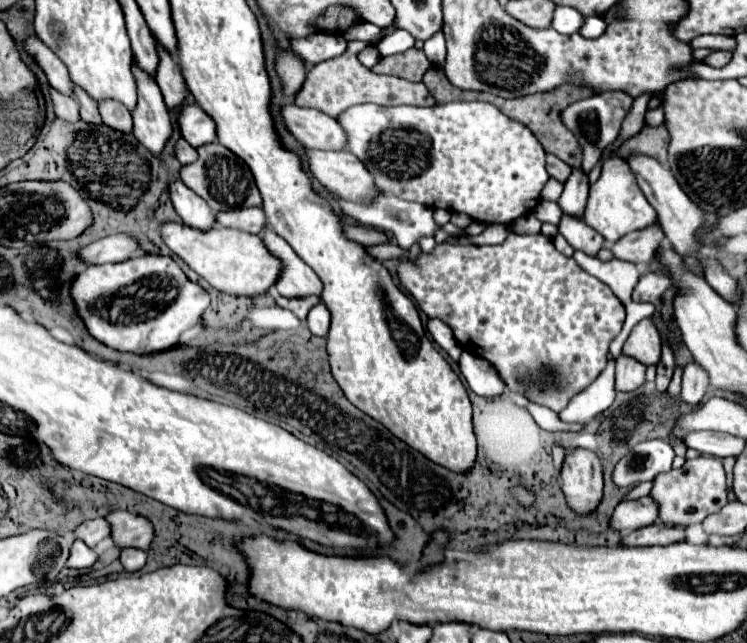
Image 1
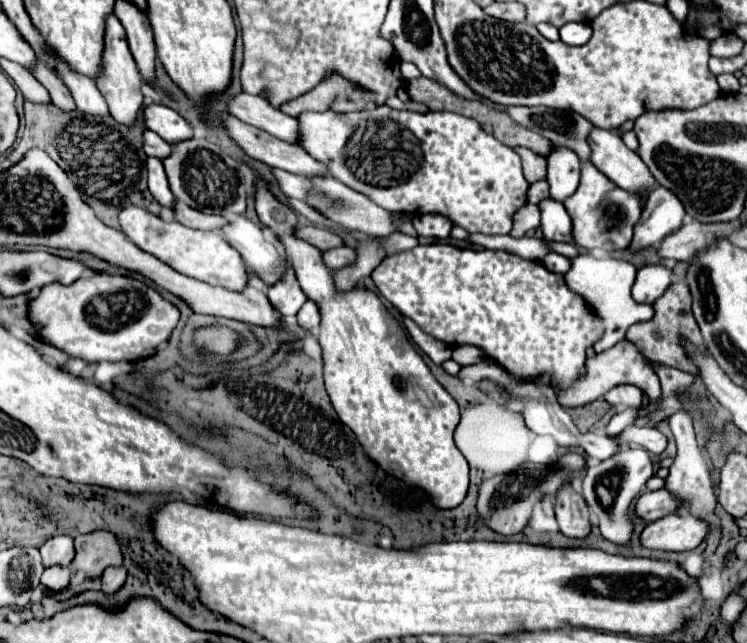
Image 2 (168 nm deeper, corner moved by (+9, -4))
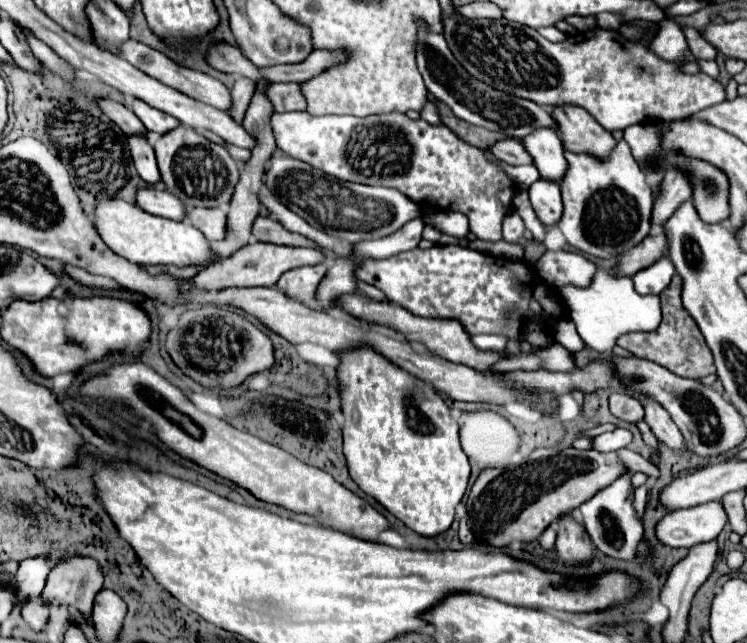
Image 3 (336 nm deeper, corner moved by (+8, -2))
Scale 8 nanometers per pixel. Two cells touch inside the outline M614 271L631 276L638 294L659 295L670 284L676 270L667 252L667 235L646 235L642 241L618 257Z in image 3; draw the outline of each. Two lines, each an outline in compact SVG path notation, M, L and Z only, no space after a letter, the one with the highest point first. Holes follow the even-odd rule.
M663 231L656 236L646 235L634 248L619 255L614 271L618 275L632 277L639 270L652 266L658 259L665 257L669 257L666 233Z
M669 257L658 259L658 262L632 275L634 288L638 294L659 295L670 284L676 270Z

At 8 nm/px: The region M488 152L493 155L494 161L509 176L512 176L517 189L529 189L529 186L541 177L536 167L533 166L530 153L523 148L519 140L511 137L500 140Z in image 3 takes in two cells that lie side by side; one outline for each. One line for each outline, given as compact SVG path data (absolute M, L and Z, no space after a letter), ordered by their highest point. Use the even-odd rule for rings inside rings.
M511 137L496 142L488 152L493 155L494 159L509 166L533 165L533 159L526 148L523 148L521 141Z
M494 159L494 161L496 161L509 176L512 176L517 189L529 189L529 186L534 184L534 181L538 181L541 177L540 173L533 165L509 166L498 159Z

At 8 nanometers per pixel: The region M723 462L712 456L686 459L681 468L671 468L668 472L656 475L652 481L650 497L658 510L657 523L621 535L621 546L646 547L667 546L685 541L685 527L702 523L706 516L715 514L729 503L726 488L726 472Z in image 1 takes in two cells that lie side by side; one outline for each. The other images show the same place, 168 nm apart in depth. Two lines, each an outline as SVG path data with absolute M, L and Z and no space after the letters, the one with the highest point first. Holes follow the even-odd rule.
M712 456L686 459L681 468L671 468L668 472L656 475L652 481L650 497L658 510L658 523L661 525L689 527L702 523L706 516L715 514L729 503L726 488L726 472L723 462Z
M658 522L621 535L621 546L646 547L667 546L685 541L685 527L661 525Z

